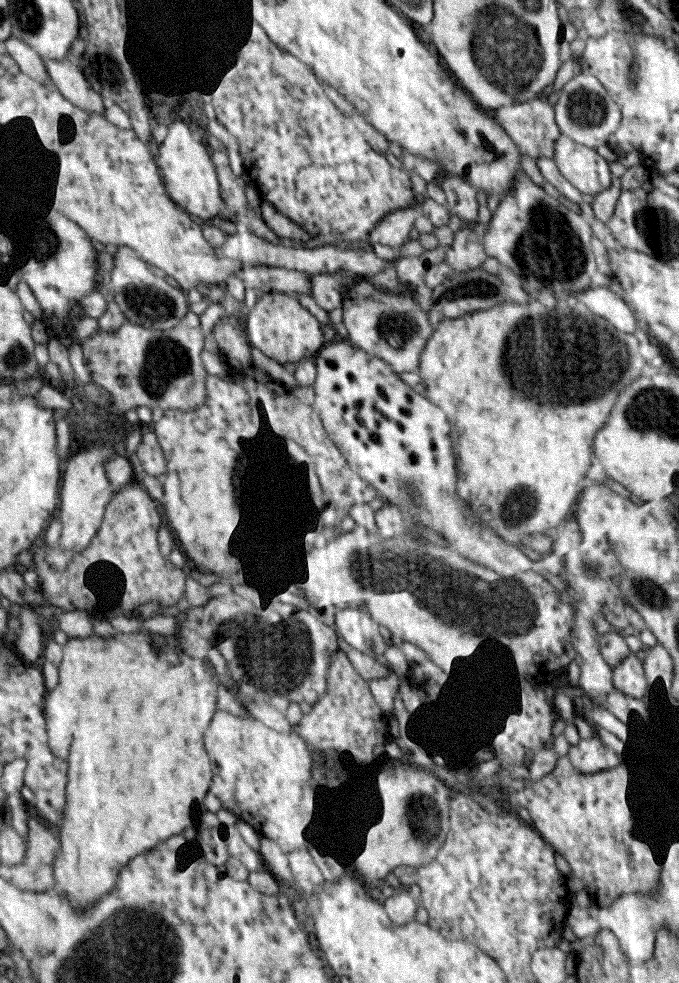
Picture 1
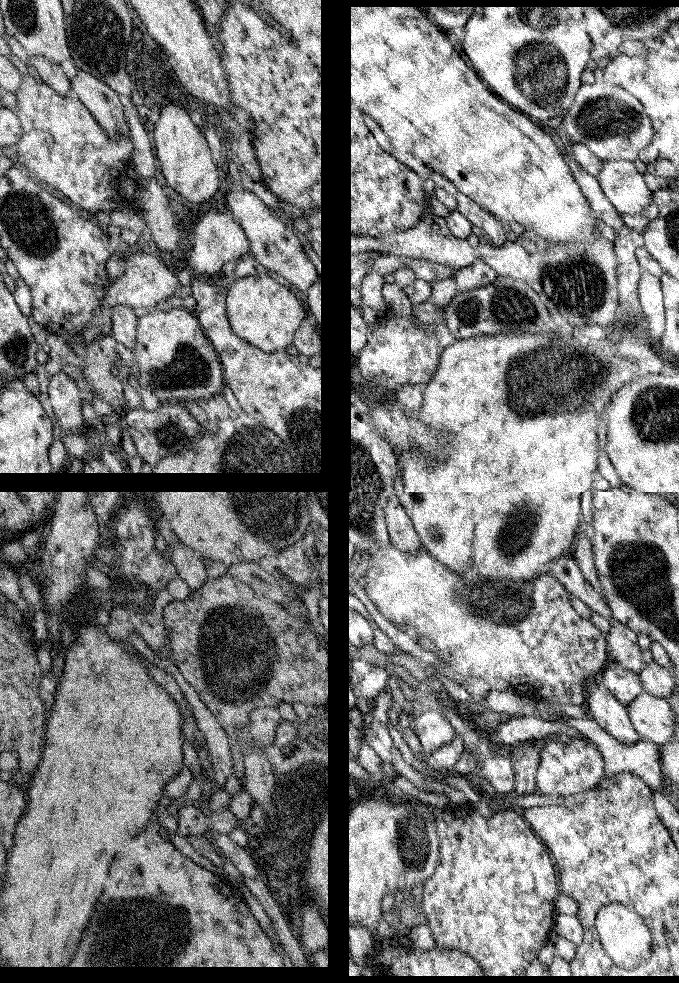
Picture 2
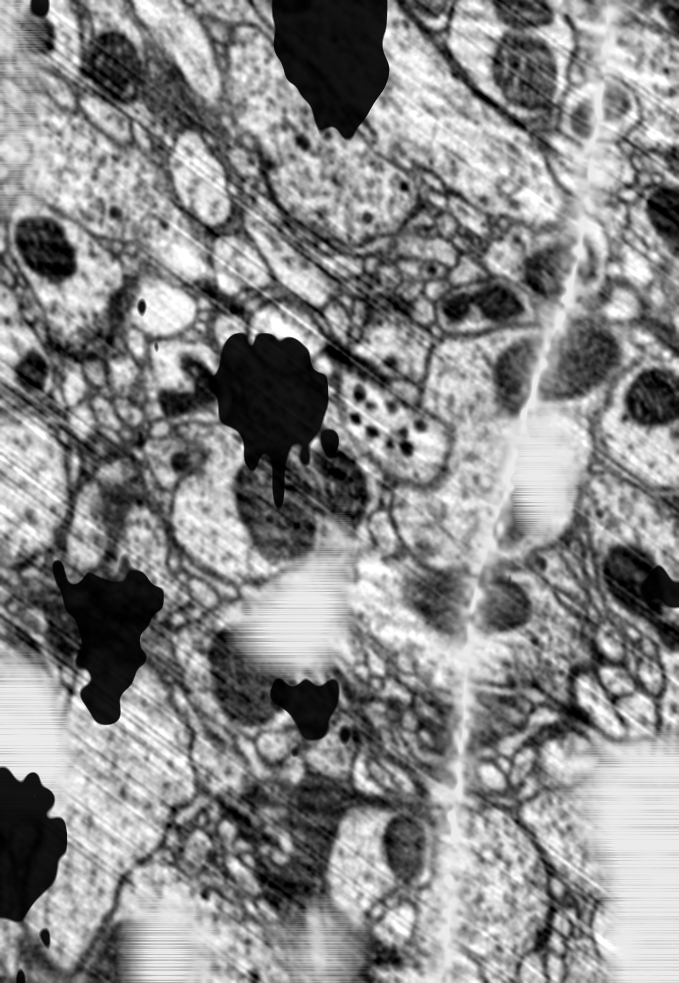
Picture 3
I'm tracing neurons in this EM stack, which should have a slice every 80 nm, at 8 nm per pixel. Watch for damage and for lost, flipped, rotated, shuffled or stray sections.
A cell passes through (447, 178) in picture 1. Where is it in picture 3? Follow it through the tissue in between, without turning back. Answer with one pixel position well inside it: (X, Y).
(471, 220)

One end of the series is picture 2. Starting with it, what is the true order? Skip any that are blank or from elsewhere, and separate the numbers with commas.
2, 3, 1

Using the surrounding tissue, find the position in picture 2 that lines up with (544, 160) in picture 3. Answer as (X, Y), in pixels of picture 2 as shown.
(556, 158)

